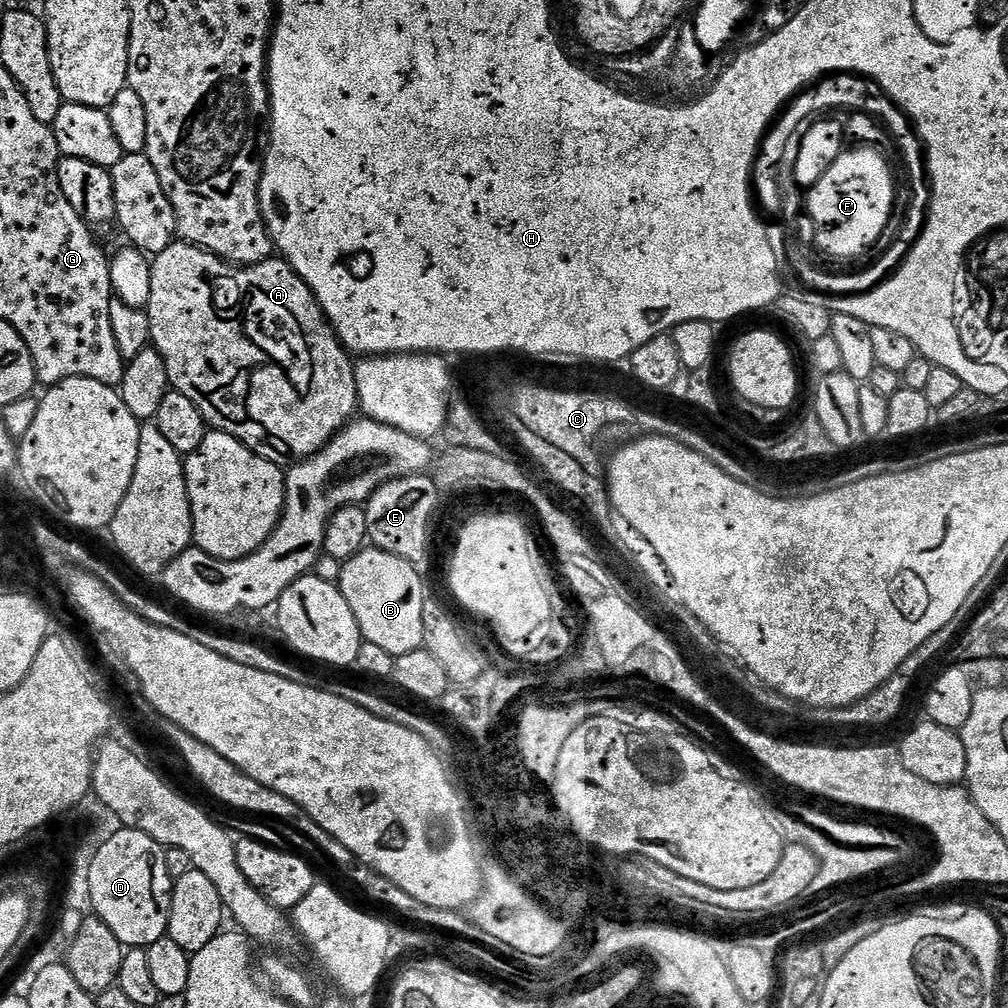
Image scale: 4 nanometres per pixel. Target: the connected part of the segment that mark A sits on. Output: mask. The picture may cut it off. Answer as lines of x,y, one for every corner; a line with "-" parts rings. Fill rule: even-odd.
177,242
171,244
166,250
162,250
162,254
155,256
151,265
152,285
146,311
150,318
152,344
166,362
169,385
175,391
186,394
186,398
190,398
190,402
194,402
194,406
198,406
198,410
202,410
205,420
215,431
225,432
238,438
247,448
263,450
268,454
281,452
284,456
293,456
293,461
299,462
307,460
309,456
319,454
340,431
352,423
360,406
353,357
340,343
336,331
332,329
327,314
322,310
322,306
310,290
310,286
306,286
304,279
288,265
287,260
273,258
264,260
260,264
233,266
221,260
219,256
215,256
213,252
207,252
204,248

